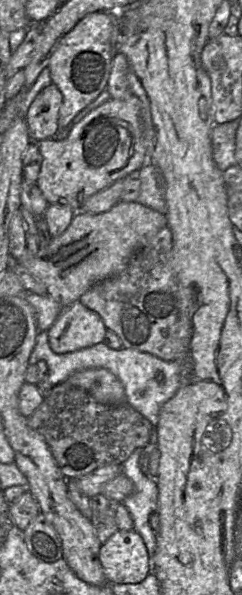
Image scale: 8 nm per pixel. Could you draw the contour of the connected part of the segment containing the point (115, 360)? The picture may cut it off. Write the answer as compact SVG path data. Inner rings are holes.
M47 331L38 333L28 364L34 365L40 360L45 361L48 366L49 381L52 386L65 382L73 373L85 369L104 368L112 372L124 386L125 403L139 412L152 425L149 444L150 446L157 446L156 426L159 419L159 411L162 405L171 399L179 388L179 362L163 361L148 353L134 349L111 349L104 343L69 353L56 354L49 346ZM158 372L162 372L165 377L162 383L157 383L155 380L155 375Z

